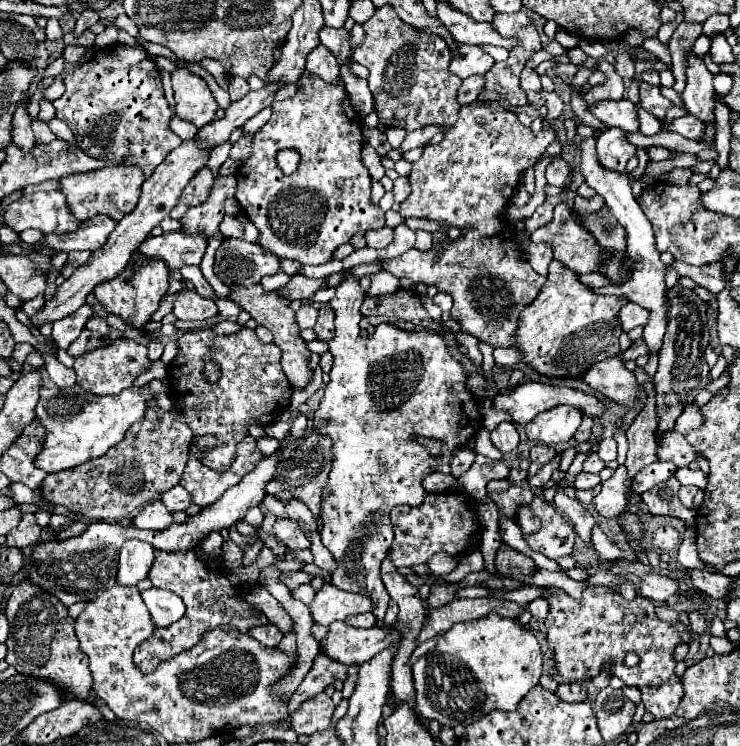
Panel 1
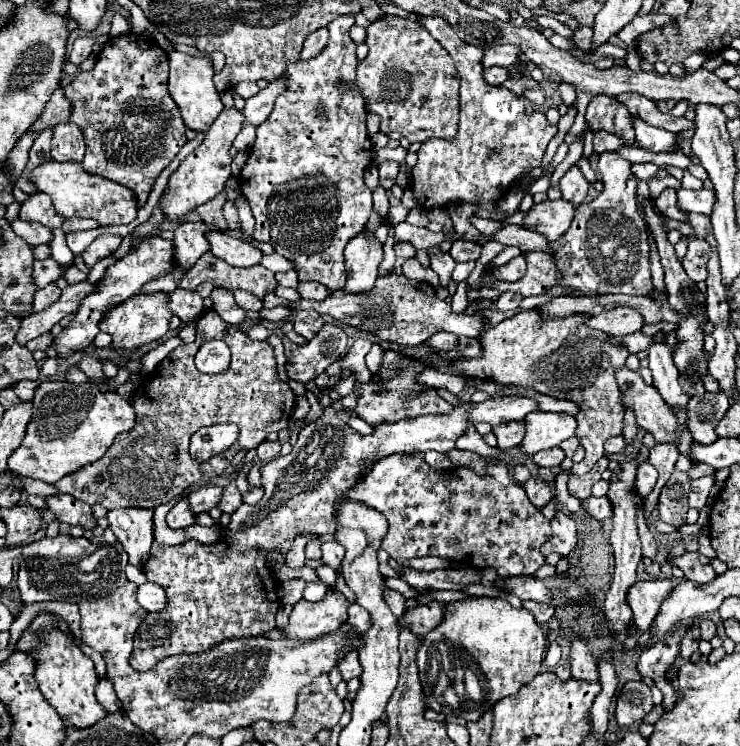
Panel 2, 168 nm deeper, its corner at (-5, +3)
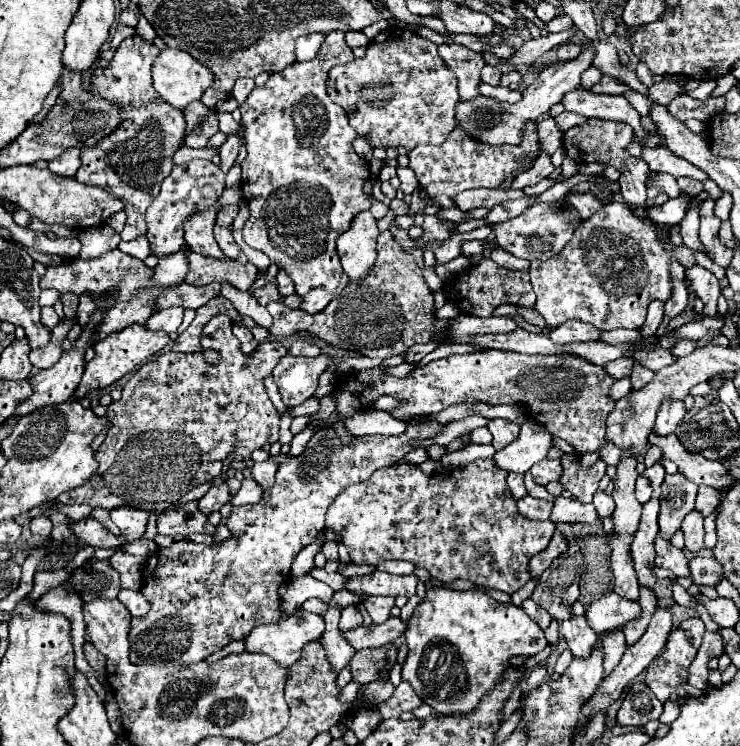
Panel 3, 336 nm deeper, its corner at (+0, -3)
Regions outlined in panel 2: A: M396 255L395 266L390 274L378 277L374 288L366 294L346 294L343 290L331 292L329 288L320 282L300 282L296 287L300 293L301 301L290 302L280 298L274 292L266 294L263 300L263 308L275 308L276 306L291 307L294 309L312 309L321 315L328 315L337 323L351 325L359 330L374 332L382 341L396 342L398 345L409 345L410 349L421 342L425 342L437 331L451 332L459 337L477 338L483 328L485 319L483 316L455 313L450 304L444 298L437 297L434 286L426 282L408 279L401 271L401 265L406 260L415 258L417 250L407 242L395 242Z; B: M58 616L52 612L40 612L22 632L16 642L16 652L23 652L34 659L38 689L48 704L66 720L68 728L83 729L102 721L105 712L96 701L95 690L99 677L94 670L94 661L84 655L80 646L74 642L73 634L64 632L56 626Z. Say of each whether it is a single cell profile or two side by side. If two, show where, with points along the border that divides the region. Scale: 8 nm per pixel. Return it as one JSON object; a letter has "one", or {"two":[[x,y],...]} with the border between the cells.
{"A":{"two":[[331,293],[320,301],[307,298],[302,299]]},"B":"one"}

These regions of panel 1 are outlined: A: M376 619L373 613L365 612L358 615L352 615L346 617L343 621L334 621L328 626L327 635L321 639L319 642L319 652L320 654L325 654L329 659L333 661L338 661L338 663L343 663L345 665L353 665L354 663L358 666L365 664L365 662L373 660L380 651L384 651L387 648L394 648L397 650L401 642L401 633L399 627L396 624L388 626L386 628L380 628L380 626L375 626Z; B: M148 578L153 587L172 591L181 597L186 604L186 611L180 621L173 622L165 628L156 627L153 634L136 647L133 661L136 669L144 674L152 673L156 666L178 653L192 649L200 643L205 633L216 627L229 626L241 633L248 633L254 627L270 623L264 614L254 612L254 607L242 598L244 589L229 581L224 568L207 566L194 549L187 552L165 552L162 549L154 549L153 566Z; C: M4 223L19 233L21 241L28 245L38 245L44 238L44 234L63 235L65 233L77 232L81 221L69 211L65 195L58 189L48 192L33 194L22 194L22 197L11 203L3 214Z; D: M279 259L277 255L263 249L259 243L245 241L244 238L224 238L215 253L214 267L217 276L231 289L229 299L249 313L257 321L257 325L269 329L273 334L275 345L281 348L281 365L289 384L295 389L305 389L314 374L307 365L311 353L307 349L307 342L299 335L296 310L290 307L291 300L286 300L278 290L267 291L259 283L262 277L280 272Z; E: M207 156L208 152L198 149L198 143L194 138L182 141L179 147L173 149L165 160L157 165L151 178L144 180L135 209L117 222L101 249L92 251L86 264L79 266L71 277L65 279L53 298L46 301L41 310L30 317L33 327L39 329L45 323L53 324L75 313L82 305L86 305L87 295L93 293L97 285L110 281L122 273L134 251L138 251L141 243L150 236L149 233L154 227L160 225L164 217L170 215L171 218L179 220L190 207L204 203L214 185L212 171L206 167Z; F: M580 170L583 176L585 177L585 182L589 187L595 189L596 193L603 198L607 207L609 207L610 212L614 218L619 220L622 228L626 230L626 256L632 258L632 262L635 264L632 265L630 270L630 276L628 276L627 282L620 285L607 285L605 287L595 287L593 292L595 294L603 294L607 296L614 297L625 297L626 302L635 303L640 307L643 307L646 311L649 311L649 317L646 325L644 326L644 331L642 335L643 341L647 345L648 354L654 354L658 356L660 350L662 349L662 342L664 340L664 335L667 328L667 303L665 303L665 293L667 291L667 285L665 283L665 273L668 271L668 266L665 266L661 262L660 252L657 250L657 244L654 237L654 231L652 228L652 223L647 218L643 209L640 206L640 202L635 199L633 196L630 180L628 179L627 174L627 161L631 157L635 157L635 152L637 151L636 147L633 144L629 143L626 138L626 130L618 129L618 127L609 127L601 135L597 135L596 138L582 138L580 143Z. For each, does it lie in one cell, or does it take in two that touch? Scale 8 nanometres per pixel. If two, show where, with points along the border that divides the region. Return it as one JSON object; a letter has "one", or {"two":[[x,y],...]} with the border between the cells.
{"A":{"two":[[343,620],[353,626],[363,628],[374,626]]},"B":"one","C":{"two":[[18,232],[25,228],[35,228],[44,233]]},"D":{"two":[[258,283],[256,282],[249,286],[233,285],[230,288]]},"E":{"two":[[205,166],[186,183],[170,214]]},"F":{"two":[[596,138],[595,151],[598,162],[605,168],[626,174]]}}

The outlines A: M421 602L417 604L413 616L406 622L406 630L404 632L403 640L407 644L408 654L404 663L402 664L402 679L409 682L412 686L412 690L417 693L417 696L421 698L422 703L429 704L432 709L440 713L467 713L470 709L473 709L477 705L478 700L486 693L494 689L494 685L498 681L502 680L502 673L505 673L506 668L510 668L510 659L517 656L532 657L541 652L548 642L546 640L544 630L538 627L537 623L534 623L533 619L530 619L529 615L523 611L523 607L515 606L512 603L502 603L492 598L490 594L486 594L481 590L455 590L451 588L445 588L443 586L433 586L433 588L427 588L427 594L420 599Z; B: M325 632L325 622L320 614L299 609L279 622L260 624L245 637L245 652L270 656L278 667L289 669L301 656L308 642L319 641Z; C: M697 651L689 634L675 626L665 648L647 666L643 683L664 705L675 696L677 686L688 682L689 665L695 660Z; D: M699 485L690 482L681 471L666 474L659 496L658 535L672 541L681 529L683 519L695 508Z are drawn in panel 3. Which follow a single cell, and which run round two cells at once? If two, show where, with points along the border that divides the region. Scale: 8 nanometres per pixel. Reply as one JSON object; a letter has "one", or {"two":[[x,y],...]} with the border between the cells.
{"A":"one","B":"one","C":"one","D":"one"}

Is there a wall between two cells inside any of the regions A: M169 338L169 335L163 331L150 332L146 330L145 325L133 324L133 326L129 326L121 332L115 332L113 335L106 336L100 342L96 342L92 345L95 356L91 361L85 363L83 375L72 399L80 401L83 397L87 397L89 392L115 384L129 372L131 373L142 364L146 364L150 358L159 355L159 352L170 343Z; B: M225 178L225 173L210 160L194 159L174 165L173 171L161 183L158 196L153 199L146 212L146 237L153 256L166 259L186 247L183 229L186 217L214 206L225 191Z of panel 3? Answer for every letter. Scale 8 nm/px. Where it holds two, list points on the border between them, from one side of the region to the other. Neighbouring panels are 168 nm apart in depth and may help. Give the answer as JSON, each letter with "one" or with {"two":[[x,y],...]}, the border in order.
{"A":"one","B":"one"}

